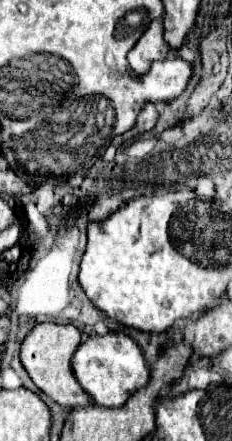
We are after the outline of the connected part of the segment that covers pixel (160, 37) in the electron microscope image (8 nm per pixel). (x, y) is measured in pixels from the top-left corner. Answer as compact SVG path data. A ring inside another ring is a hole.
M154 20L150 28L140 36L134 48L128 52L128 62L136 74L146 74L154 60L166 60L172 54L172 48L164 40L162 20Z

